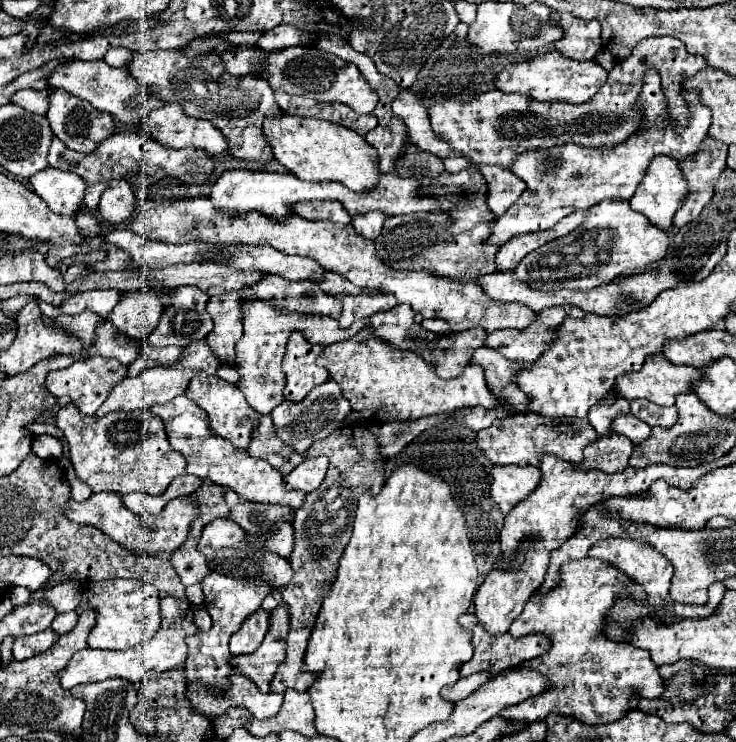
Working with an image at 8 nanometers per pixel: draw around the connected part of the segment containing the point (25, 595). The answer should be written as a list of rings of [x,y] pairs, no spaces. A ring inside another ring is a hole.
[[[13,588],[9,592],[9,598],[13,602],[13,606],[21,606],[21,604],[27,604],[31,598],[33,598],[33,590],[25,590],[25,588]]]

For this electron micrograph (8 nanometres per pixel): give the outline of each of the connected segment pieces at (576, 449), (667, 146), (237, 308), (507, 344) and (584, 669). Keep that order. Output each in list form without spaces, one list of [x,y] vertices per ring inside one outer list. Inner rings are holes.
[[[525,412],[513,414],[501,420],[495,420],[489,428],[477,432],[477,446],[487,454],[487,458],[497,466],[537,466],[541,464],[541,456],[551,452],[569,462],[583,462],[583,448],[597,440],[597,432],[589,426],[589,420],[547,420],[539,414]]]
[[[649,70],[643,80],[643,94],[641,94],[641,108],[647,116],[647,126],[643,126],[639,132],[635,132],[629,140],[619,144],[617,148],[609,152],[601,150],[585,150],[577,144],[563,144],[559,146],[559,164],[547,166],[543,160],[537,160],[535,152],[523,154],[517,158],[517,162],[511,166],[513,172],[527,184],[527,188],[533,192],[531,198],[519,198],[495,224],[489,244],[505,244],[509,238],[525,234],[525,232],[537,232],[553,228],[561,218],[577,212],[587,210],[603,200],[629,200],[641,182],[649,162],[659,156],[673,156],[675,160],[683,160],[687,156],[693,156],[699,150],[701,140],[707,136],[709,124],[711,124],[711,112],[705,108],[695,92],[683,90],[685,102],[691,110],[691,124],[681,128],[669,122],[667,118],[667,102],[661,90],[661,78],[655,70]]]
[[[259,284],[241,288],[231,294],[213,296],[207,302],[207,312],[211,314],[215,328],[205,338],[209,342],[209,348],[217,358],[221,358],[221,364],[233,366],[235,362],[235,344],[241,338],[243,332],[243,318],[241,318],[241,306],[249,302],[249,298],[263,296],[259,294]]]
[[[553,306],[539,312],[539,318],[525,330],[495,330],[493,334],[487,334],[485,346],[501,352],[509,360],[533,362],[547,350],[551,330],[557,328],[567,314],[573,318],[585,316],[585,312],[575,306]]]
[[[583,558],[561,566],[561,582],[545,596],[531,596],[525,610],[509,626],[511,636],[527,636],[543,632],[551,640],[547,654],[541,654],[513,670],[533,670],[545,676],[551,686],[541,694],[509,706],[501,712],[503,718],[521,718],[537,722],[551,712],[567,714],[585,724],[607,724],[621,720],[629,712],[631,698],[659,698],[665,690],[657,666],[643,648],[617,644],[603,634],[603,616],[613,606],[617,594],[631,592],[635,598],[645,598],[645,592],[633,584],[623,572],[603,560]]]

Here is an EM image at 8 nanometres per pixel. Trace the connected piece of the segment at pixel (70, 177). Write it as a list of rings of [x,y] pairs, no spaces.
[[[45,168],[31,176],[31,190],[41,196],[57,214],[73,214],[83,204],[85,182],[73,174],[57,168]]]

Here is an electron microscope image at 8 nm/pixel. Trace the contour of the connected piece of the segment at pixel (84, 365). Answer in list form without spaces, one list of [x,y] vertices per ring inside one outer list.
[[[93,356],[93,358],[87,358],[87,360],[77,360],[77,362],[73,362],[71,366],[63,368],[63,370],[49,372],[45,386],[55,398],[69,396],[71,402],[81,410],[81,414],[93,416],[97,412],[97,408],[105,402],[109,390],[119,380],[123,380],[125,376],[127,376],[127,368],[123,364],[119,364],[117,360],[105,360],[101,356]]]

